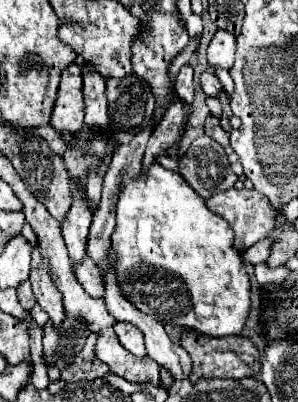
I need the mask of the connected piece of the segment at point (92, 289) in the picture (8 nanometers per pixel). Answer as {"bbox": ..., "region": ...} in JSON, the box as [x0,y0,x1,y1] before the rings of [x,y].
{"bbox":[74,258,104,298],"region":[[[90,258],[84,260],[80,266],[76,266],[76,268],[74,268],[74,274],[78,276],[78,282],[82,284],[82,288],[84,288],[90,296],[104,298],[104,282],[102,282],[100,268],[94,266],[94,262],[92,262]]]}

